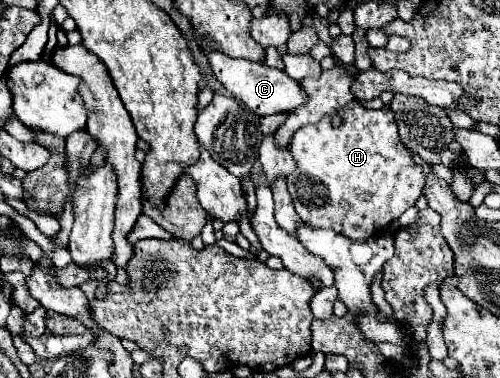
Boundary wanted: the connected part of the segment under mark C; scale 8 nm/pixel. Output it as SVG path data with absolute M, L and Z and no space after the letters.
M210 52L208 62L214 70L214 76L226 86L226 90L234 98L244 102L258 116L288 112L288 110L294 110L296 106L300 106L300 102L304 102L304 90L300 90L300 84L296 80L292 80L290 76L286 76L284 70L270 68L270 66L258 64L258 62L240 60L240 58L238 60L226 58L220 52Z

